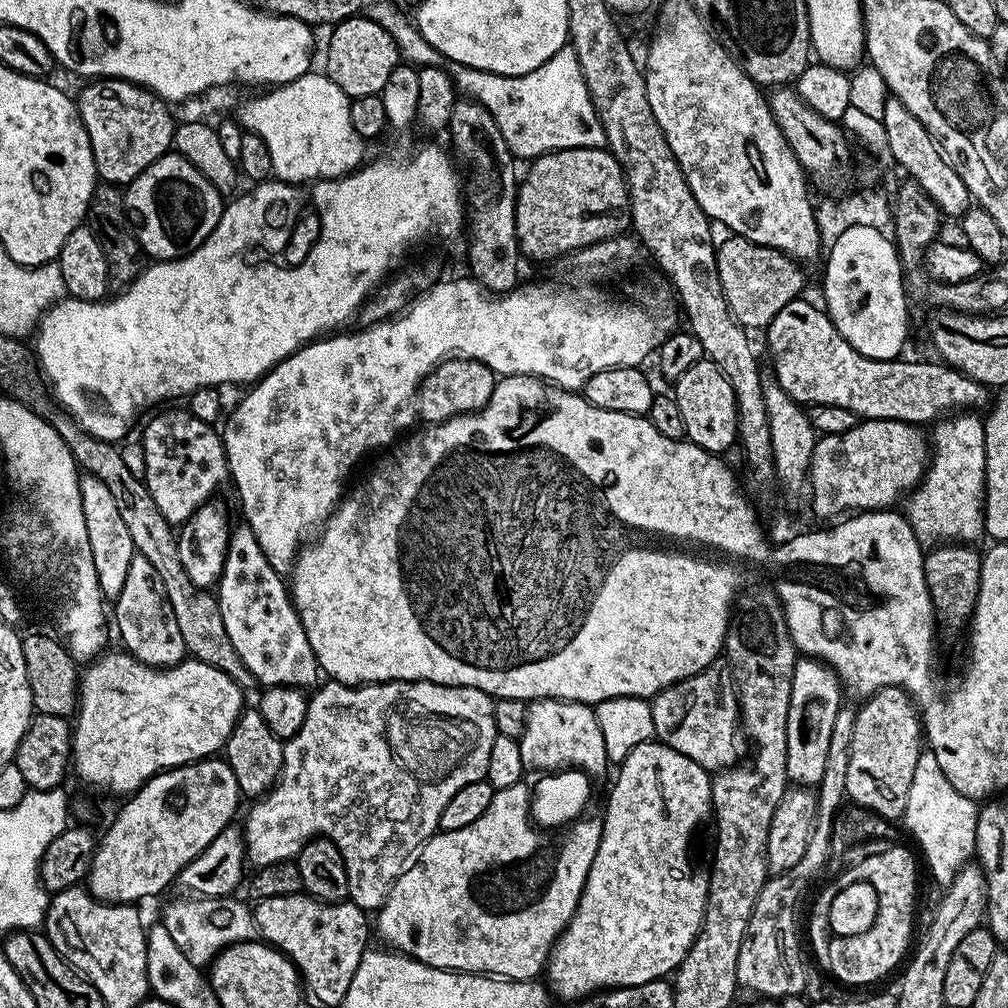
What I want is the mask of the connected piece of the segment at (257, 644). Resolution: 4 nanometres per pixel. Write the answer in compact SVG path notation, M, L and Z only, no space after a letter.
M246 523L237 524L228 540L226 566L218 585L222 620L230 641L245 662L246 669L261 685L281 684L311 689L321 679L320 663L306 638L300 614L292 603L289 585L285 577L270 566L266 554L262 554L262 546L258 546L254 530L250 530Z

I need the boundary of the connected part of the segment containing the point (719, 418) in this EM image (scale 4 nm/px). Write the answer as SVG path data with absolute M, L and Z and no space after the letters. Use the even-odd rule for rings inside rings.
M703 359L694 362L682 378L674 381L674 395L678 402L678 410L682 410L682 422L686 422L686 437L699 448L707 452L724 454L731 444L737 443L736 423L738 410L734 398L734 386L722 374L722 370L713 360Z

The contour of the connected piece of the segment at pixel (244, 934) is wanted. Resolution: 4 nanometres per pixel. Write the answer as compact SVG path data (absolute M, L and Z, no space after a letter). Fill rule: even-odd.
M196 896L192 900L176 900L164 908L162 923L174 938L178 950L189 962L201 970L207 969L223 948L257 939L256 918L253 909L243 899L231 896ZM247 906L249 908L247 908Z

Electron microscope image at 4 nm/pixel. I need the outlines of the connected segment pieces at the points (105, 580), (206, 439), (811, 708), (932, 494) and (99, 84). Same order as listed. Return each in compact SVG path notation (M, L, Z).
M92 474L81 475L80 493L82 494L82 515L86 517L86 532L90 541L90 558L94 558L94 574L98 574L98 586L105 601L115 602L118 594L122 594L122 586L126 583L130 562L138 553L115 499L102 480L98 480Z
M187 407L172 408L169 412L160 412L144 428L142 437L144 446L144 461L146 470L142 477L145 486L148 487L150 495L154 498L154 503L161 511L161 516L166 518L166 522L173 526L184 524L203 504L209 503L212 496L225 483L229 483L228 459L224 449L224 441L221 433L215 427L202 418L194 418L194 414L189 412Z
M815 658L797 659L790 682L790 710L786 714L786 770L788 779L793 785L816 786L824 775L834 718L842 707L840 692L842 693L842 685L840 679L836 677L835 670Z
M956 414L941 419L931 429L928 471L906 500L908 523L912 525L921 545L976 542L972 540L985 535L986 434L984 420L976 416L979 415Z
M96 78L75 97L82 126L90 138L97 177L103 183L126 186L146 166L158 162L167 152L173 151L172 139L176 133L177 117L172 117L169 101L150 92L131 80Z

